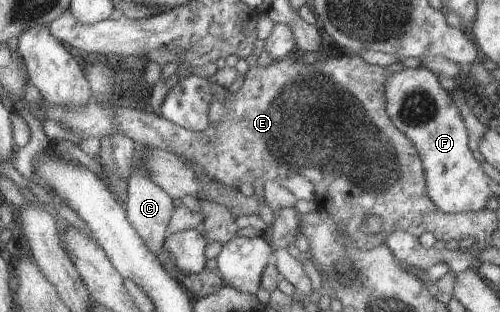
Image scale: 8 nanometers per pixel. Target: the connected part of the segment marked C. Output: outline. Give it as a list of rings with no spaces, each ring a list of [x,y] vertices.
[[[138,168],[126,179],[126,200],[124,209],[129,223],[140,235],[141,241],[148,250],[157,258],[162,253],[162,245],[167,236],[166,227],[170,220],[171,212],[174,210],[173,201],[156,183],[144,173],[144,168]]]

